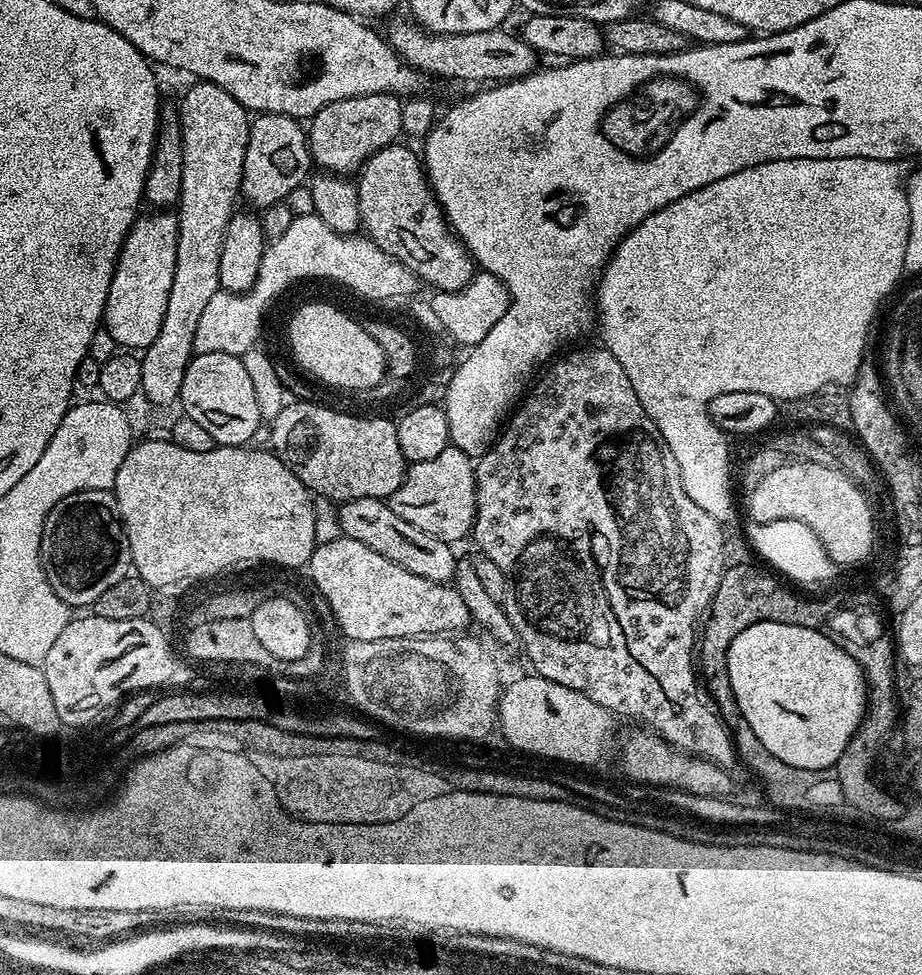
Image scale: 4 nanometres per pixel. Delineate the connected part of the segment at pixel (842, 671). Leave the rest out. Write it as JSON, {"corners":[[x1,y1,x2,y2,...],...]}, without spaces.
{"corners":[[763,620,754,626,746,626,746,630,742,630,742,634,738,634,734,638,734,642,730,642,730,650,728,651,730,686,734,690,734,698,738,702,738,710,742,714,742,718,746,718,750,730,754,730,754,738,758,738,762,746,770,750,770,754,781,759,782,762,802,770,819,773,831,769,838,763,840,755,846,750,846,746,852,741,857,730,860,729,860,724,864,720,864,713,868,711,868,681,864,675,861,661,849,649,840,648,831,635,824,633,823,636,822,633,820,628,807,628,786,622]]}

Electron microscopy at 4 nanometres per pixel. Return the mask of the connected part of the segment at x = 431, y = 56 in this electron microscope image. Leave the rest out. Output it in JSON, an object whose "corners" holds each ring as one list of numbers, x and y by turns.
{"corners":[[389,19,386,39,401,59,417,71,454,78,464,82,507,82,518,80,537,69,538,54,521,35,506,32,504,28,491,28,471,34,438,35,426,32,411,19]]}

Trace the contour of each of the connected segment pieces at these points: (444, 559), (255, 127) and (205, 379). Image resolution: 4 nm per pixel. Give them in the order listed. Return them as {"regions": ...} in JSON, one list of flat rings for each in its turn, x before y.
{"regions":[[[358,498,345,500,339,505,340,531,343,535,354,538,354,542,362,542,362,546,370,546,374,554,382,554,390,562,402,566,402,570,410,570,410,574,418,574,418,578,433,580,439,584,451,581,455,574,457,553,453,545,442,542,423,530,417,530,394,514,394,510,384,500,374,498]],[[273,112,259,113,248,126,246,162,240,183,243,199,248,199,253,204,249,205,256,210,285,201,295,187,309,179,308,167,311,169,313,164,305,125,297,117]],[[195,354,186,366,178,397,183,415,194,418,220,446,244,446,260,428,260,396,245,361,234,354]]]}

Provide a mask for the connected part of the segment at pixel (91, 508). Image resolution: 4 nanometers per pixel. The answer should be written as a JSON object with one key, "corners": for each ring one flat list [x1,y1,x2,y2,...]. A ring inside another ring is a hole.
{"corners":[[82,490,78,494,70,494,58,502,46,514,46,522,42,526,42,538,40,539,40,561,44,567,46,578,62,598,73,609,91,606,94,598,100,595,112,581,120,580,120,574,124,572,125,564,130,555,125,552,126,533,122,532,123,523,120,520,120,511,116,505,115,495,109,490]]}

